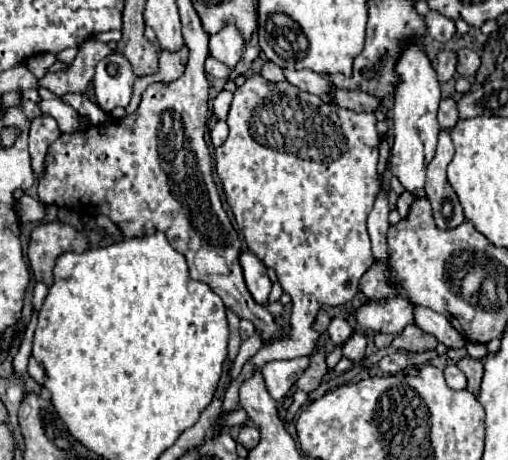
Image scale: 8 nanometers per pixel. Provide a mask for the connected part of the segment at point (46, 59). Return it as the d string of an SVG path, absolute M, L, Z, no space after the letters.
M35 55L27 61L27 67L37 75L37 77L43 77L47 73L47 67L51 67L57 59L53 55Z

